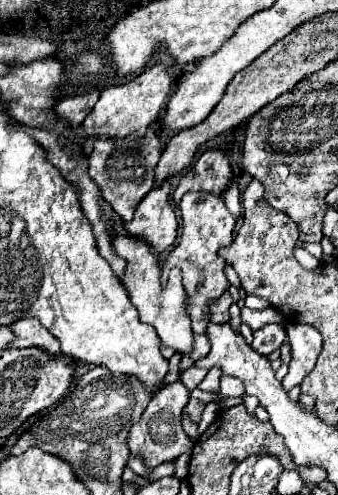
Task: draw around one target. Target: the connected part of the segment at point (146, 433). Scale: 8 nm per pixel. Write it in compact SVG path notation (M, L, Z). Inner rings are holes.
M176 380L174 384L166 384L166 386L162 386L162 392L158 392L158 396L152 396L148 408L144 410L140 420L132 426L130 436L128 436L130 452L142 454L150 468L154 468L156 464L160 464L168 458L178 458L180 454L192 452L192 442L182 429L181 424L182 408L188 404L188 398L190 398L190 392L180 380ZM158 440L164 440L164 442L158 442Z

